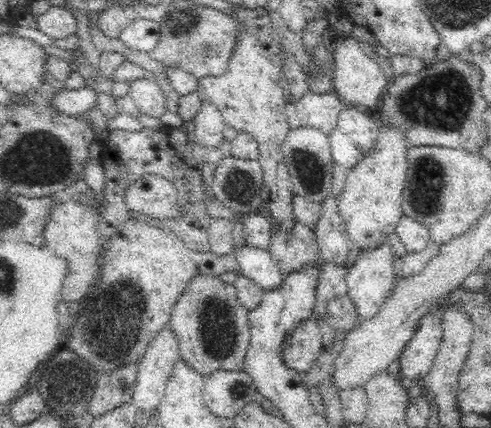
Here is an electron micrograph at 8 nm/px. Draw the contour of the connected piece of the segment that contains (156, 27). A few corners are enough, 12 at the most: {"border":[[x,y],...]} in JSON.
{"border":[[137,17],[120,39],[149,53],[158,45],[160,22]]}

